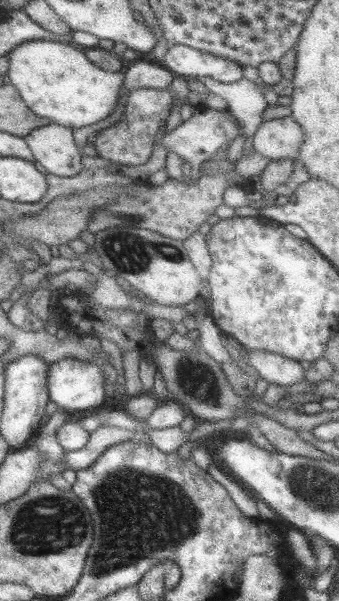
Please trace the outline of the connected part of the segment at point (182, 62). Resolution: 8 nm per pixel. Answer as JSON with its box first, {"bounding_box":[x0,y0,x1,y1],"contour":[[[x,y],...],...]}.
{"bounding_box":[159,44,243,83],"contour":[[[182,44],[169,46],[159,64],[176,76],[210,77],[220,83],[238,81],[243,74],[243,67],[234,61]]]}

